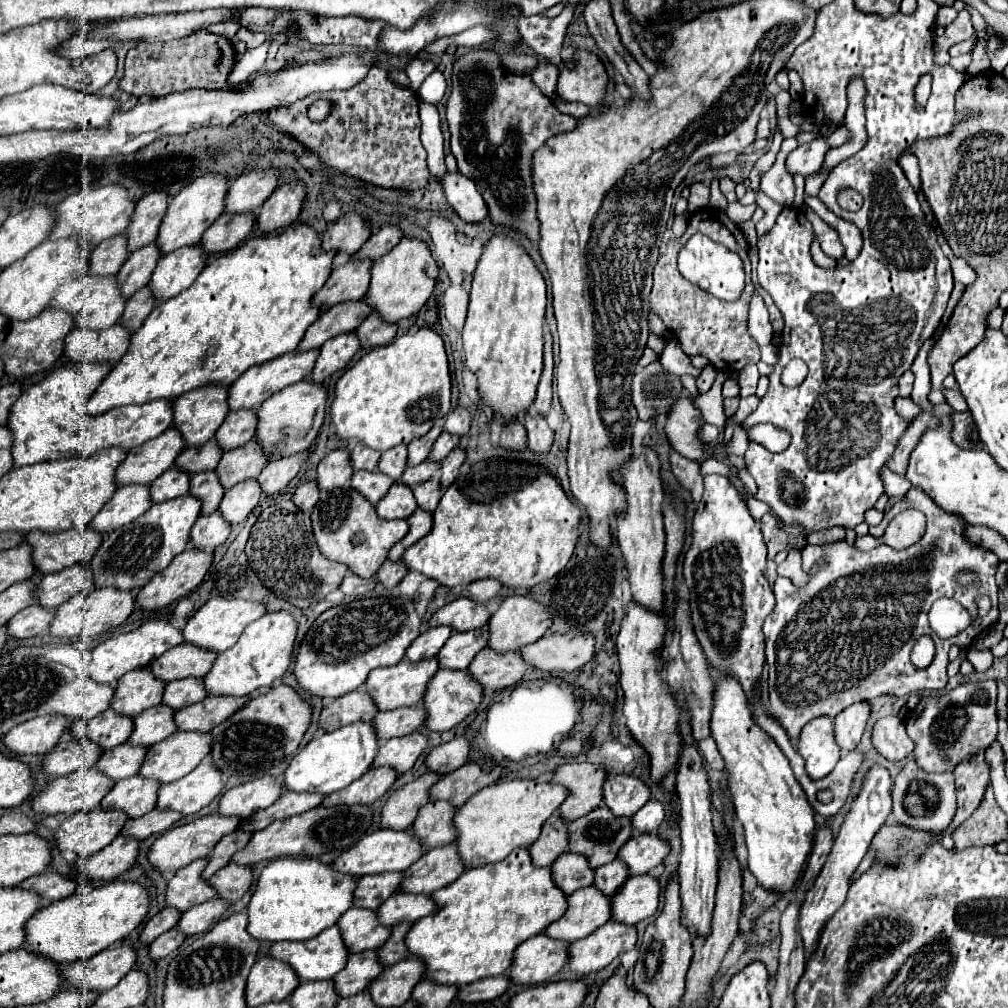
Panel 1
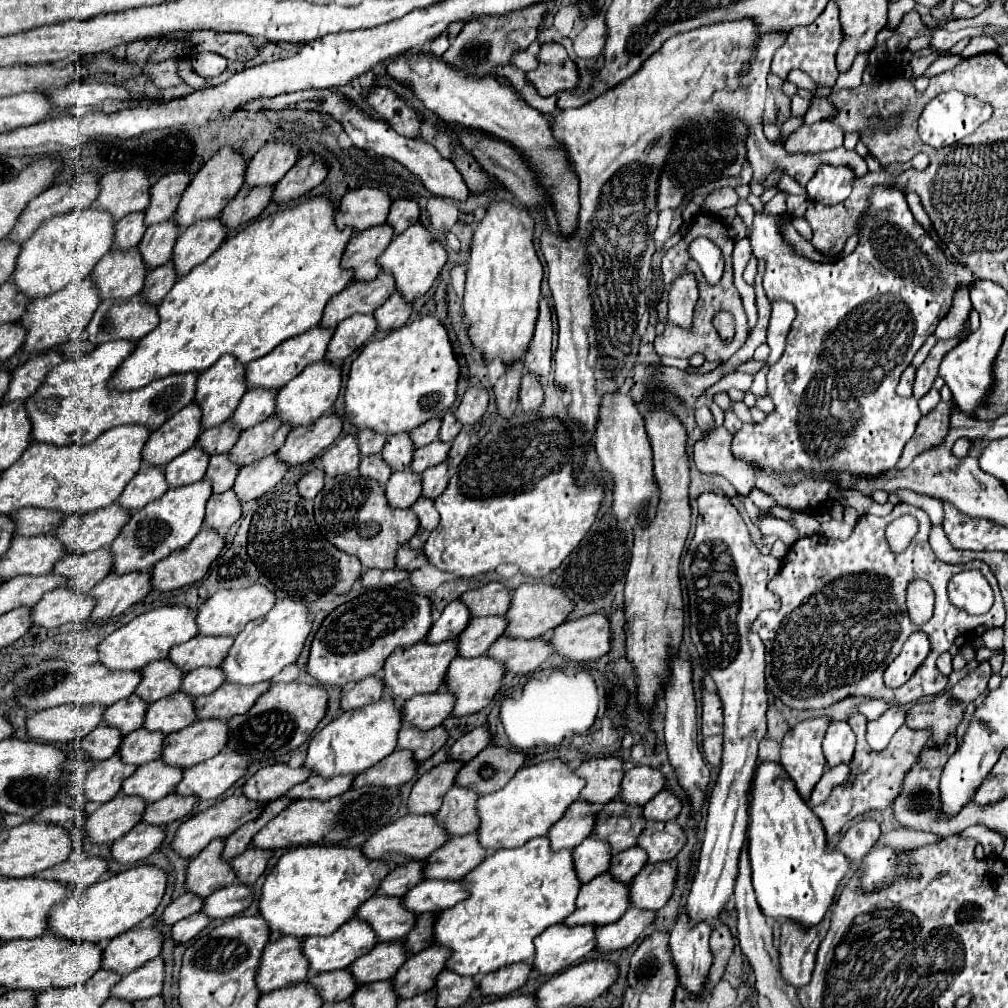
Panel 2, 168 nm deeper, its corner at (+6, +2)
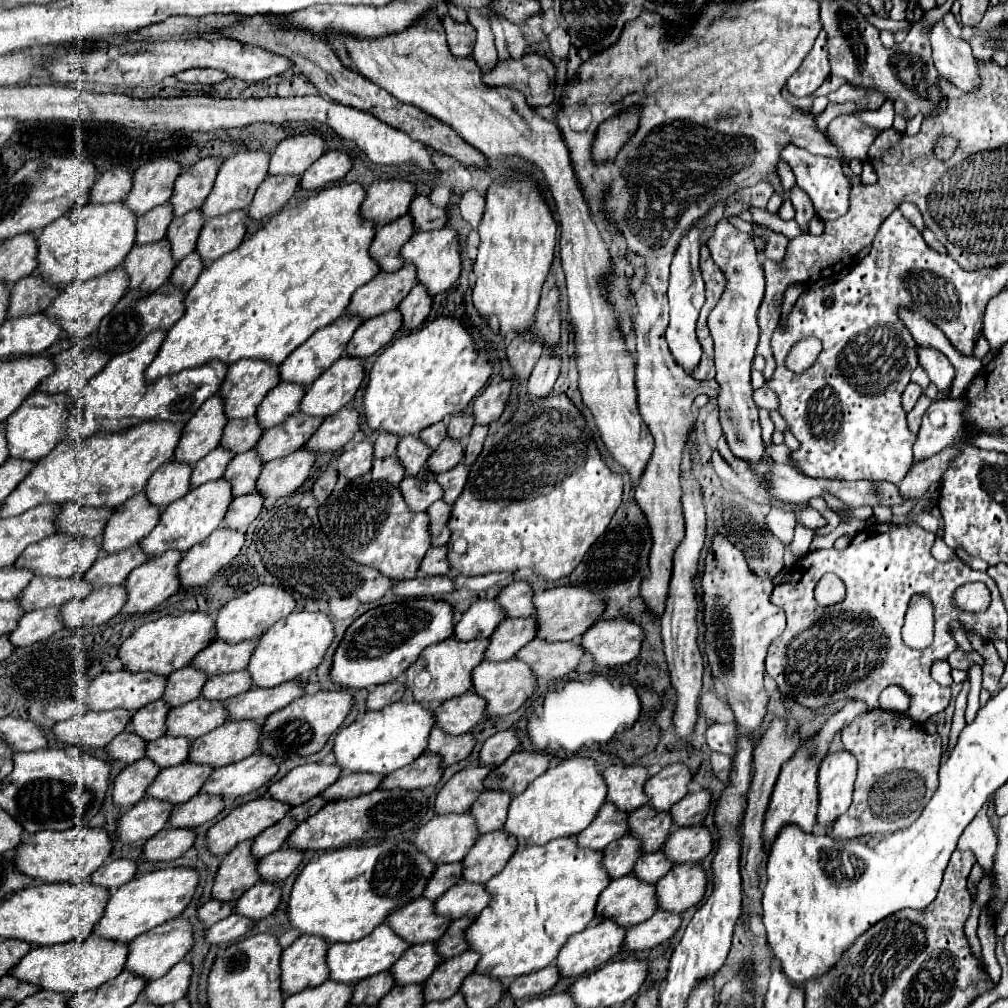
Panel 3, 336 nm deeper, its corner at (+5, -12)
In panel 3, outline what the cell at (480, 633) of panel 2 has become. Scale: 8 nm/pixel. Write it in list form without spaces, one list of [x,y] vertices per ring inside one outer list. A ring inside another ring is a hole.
[[[534,617],[524,619],[504,619],[496,631],[490,635],[488,651],[484,651],[484,659],[488,661],[506,661],[512,659],[518,649],[530,643],[536,635]]]

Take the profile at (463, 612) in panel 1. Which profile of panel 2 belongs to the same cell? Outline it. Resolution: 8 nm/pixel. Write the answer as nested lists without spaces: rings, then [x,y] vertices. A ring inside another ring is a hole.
[[[491,581],[491,583],[477,587],[477,589],[467,591],[461,599],[469,605],[473,617],[505,615],[511,605],[511,589],[507,589],[499,581]]]

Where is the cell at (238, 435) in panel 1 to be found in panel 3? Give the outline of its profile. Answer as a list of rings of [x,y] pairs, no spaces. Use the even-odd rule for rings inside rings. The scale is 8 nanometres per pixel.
[[[278,383],[256,409],[254,417],[260,423],[260,429],[270,429],[296,413],[304,391],[306,389],[300,385]]]

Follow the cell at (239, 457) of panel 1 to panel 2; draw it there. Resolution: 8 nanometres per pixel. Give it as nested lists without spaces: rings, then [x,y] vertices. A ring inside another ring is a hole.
[[[269,417],[263,423],[257,423],[255,427],[243,431],[239,441],[235,443],[235,449],[229,451],[229,457],[245,467],[259,457],[277,453],[283,447],[289,429],[289,423],[281,421],[279,417]]]

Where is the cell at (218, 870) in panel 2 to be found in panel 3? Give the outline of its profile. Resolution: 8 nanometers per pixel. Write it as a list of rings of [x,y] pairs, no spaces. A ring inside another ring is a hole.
[[[250,839],[238,843],[228,855],[222,857],[212,885],[212,899],[234,901],[260,881],[256,873],[256,859],[250,855],[250,845]]]

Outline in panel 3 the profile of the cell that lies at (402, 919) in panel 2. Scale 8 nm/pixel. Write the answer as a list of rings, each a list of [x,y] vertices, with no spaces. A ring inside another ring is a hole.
[[[420,897],[388,915],[384,923],[390,925],[392,931],[400,935],[400,939],[404,939],[410,945],[416,945],[440,939],[450,919],[436,915],[432,909],[432,901]]]

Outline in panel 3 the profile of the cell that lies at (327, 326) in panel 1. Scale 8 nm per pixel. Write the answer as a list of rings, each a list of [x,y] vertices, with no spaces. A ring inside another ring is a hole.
[[[404,265],[396,273],[378,273],[372,281],[362,285],[350,299],[344,315],[372,319],[380,313],[392,311],[410,293],[416,283],[414,265]]]

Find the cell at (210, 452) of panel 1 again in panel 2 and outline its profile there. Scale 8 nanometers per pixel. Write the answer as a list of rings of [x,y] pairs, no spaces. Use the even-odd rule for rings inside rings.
[[[227,419],[223,425],[205,429],[201,433],[197,445],[201,445],[209,455],[219,455],[219,453],[227,453],[237,443],[239,435],[241,435],[239,427],[235,427],[233,421]]]

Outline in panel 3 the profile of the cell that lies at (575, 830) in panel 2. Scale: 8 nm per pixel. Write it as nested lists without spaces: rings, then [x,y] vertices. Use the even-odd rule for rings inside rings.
[[[604,803],[596,813],[596,819],[576,835],[576,843],[580,843],[580,847],[602,851],[608,843],[620,839],[628,831],[626,817],[628,813],[618,811],[612,803]]]

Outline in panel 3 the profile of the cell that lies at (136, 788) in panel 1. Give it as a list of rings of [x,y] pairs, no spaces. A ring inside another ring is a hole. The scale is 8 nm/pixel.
[[[180,763],[168,767],[156,775],[154,783],[146,791],[146,797],[156,797],[172,805],[186,803],[200,791],[202,783],[208,779],[210,773],[212,767],[196,763]]]

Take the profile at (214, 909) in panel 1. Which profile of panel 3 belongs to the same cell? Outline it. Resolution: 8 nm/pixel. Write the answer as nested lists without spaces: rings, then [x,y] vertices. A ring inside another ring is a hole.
[[[256,883],[238,901],[234,901],[234,913],[258,921],[270,915],[278,903],[280,903],[280,885]]]

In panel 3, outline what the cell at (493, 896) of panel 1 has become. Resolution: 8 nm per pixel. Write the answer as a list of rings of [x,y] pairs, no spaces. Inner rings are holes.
[[[574,837],[554,839],[544,847],[518,849],[506,867],[486,883],[490,903],[464,931],[468,949],[480,955],[474,971],[504,981],[556,961],[566,939],[594,919],[598,895],[610,883],[600,867],[600,857],[602,851],[576,847]]]

